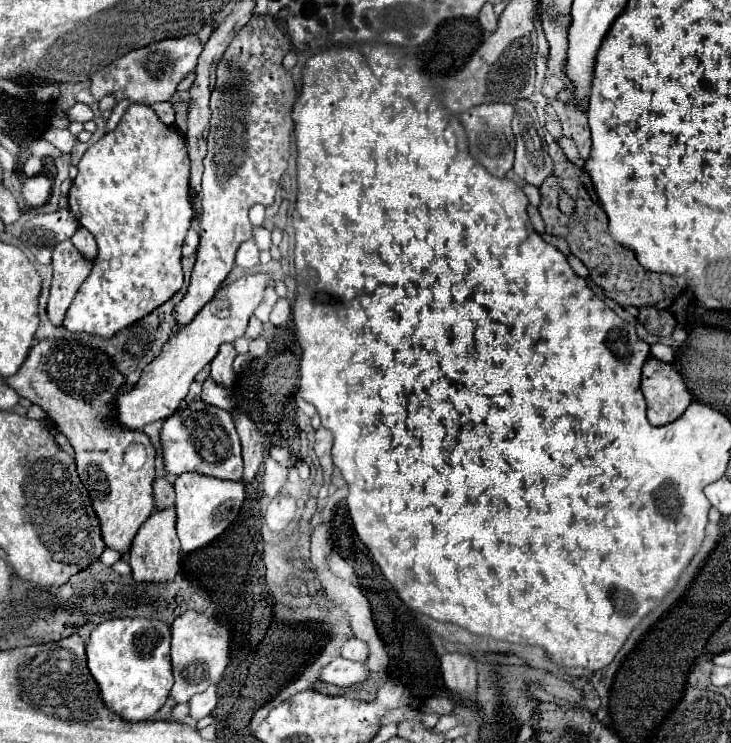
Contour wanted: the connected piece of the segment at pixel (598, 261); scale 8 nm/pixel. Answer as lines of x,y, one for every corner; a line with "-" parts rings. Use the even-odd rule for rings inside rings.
555,142
549,144
549,156
555,164
553,174
541,184
541,206
539,214
545,222
545,232
553,236
561,236
567,240
571,254
575,254
589,270
589,278
605,292
607,298
615,300
621,306
655,306
655,308
669,308
677,296
685,290
685,278
671,276
671,274
655,274
645,270
635,254
621,244
617,244
609,230
607,230
607,216
597,200
595,188
591,184
589,174
577,166
577,178
575,178
575,164
571,164
565,154
555,146
-
559,192
567,192
575,200
575,212
571,216
559,212

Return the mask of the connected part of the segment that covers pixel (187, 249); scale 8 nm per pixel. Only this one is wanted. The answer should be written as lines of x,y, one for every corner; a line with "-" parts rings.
191,228
183,242
183,256
193,256
197,252
197,246
199,246
199,232

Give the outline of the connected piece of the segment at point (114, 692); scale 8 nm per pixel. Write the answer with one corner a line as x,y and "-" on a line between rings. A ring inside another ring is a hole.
115,618
99,624
87,642
87,668
99,684
103,704
125,722
151,720
173,686
169,662
169,626
159,620

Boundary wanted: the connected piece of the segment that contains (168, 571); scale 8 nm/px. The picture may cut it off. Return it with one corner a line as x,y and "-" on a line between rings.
171,506
165,512
153,512
149,520
139,528
131,544
129,564
133,570
133,580
157,582
157,584
171,582
179,572
179,558
181,558
181,548
179,548
179,538
175,532
175,508

